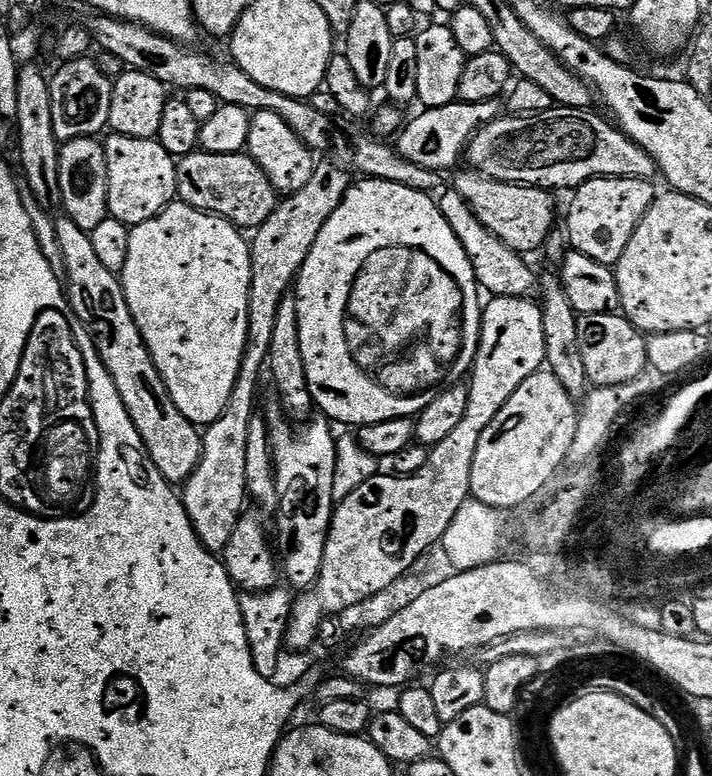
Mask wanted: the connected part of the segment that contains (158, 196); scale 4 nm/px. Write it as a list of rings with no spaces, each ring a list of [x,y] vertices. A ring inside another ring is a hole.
[[[109,135],[109,140],[103,141],[108,167],[108,215],[113,220],[129,226],[146,222],[159,216],[169,204],[177,199],[176,166],[177,161],[160,145],[159,139],[143,140],[129,136]]]

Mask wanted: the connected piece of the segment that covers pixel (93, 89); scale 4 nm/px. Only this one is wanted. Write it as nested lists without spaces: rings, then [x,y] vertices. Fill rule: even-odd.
[[[92,58],[69,60],[59,65],[56,77],[50,80],[52,89],[52,113],[54,114],[54,134],[61,145],[72,140],[87,140],[99,137],[103,128],[109,127],[110,102],[113,81],[92,61]]]

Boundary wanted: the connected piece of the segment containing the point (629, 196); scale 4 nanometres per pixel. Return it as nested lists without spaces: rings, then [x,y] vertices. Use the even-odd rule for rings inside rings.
[[[599,176],[581,184],[571,193],[572,201],[568,204],[567,243],[594,262],[614,266],[658,195],[652,186],[649,181],[629,176]]]

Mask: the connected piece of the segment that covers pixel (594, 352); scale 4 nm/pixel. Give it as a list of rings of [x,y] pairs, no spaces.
[[[603,312],[580,316],[578,319],[578,346],[582,346],[582,362],[586,366],[589,385],[596,384],[601,390],[622,386],[641,379],[648,368],[648,341],[645,333],[640,332],[630,323],[623,314]]]

